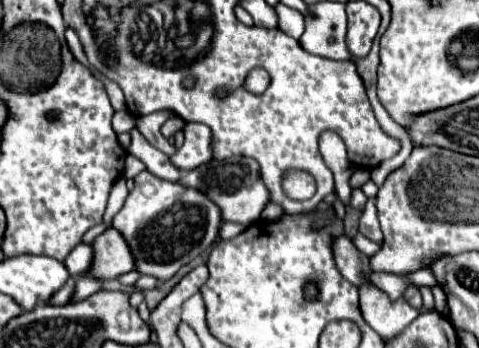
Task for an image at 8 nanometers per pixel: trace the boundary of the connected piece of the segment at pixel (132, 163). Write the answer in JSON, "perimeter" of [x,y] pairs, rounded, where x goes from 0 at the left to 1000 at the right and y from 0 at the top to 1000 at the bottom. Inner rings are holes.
{"perimeter":[[[265,443],[259,477],[259,506],[263,506],[263,514],[278,514],[296,489],[301,489],[301,466],[288,460],[288,454],[280,454],[273,443]]]}

